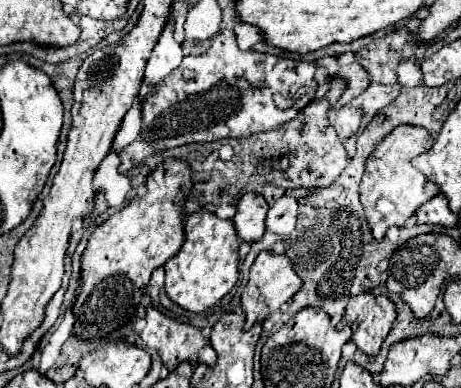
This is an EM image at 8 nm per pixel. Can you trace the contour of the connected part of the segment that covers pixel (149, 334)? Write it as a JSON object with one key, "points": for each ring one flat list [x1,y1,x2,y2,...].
{"points":[[151,306,147,308,145,320,147,320,147,326,145,326,145,330,141,332,141,340,143,340,143,344,145,344,147,348,153,348,153,350,161,356,161,360,163,360,163,364,167,366,169,372,173,372,181,362,205,364,205,366,213,366,213,364,217,362,217,352,213,350,213,346,211,346,209,340,201,334,199,328,189,326,189,324,181,324,181,322,177,322,177,320,165,316,165,314,161,314,159,310,155,310,155,308,151,308]]}

